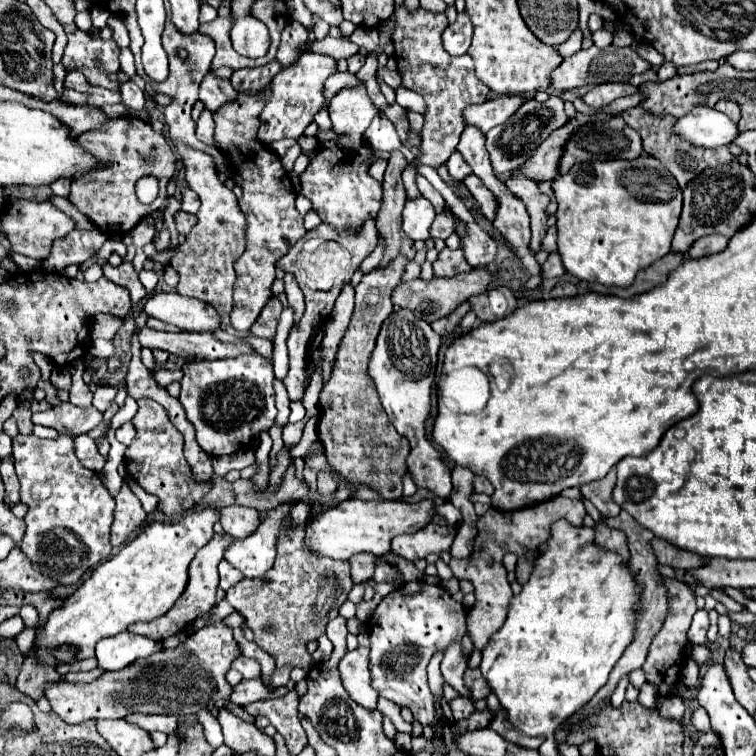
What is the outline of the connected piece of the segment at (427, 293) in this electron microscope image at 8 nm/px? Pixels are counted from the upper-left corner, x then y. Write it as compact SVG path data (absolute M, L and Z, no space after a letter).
M475 268L471 272L465 274L457 274L453 278L431 278L431 280L423 280L423 278L415 278L409 282L399 282L393 288L391 300L393 304L401 306L401 308L409 308L413 310L419 318L425 318L429 324L437 318L447 316L449 312L453 312L461 302L465 302L469 296L473 294L481 294L485 292L487 284L493 282L493 274L485 268Z

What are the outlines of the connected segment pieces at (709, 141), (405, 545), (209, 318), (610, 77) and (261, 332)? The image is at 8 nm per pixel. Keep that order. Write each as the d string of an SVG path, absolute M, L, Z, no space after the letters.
M697 106L689 114L677 118L673 132L689 144L701 148L725 146L739 134L737 124L729 122L725 114L705 106Z
M429 522L429 526L421 528L421 532L395 536L393 538L393 552L415 562L419 558L425 558L427 554L441 554L449 552L451 544L457 536L455 526L439 526L435 522Z
M177 292L149 294L143 300L143 310L151 318L157 318L165 324L173 324L189 332L211 332L221 326L221 318L209 304L185 298Z
M591 46L589 50L579 50L577 54L569 56L567 60L561 62L561 66L557 66L557 70L553 70L551 78L551 86L557 90L573 90L585 84L605 84L605 82L627 82L631 76L641 74L649 70L649 64L645 60L641 60L631 48L615 48L615 46L607 46L607 48L597 48Z
M271 298L269 304L263 308L263 312L259 314L259 318L255 320L255 324L251 326L249 334L259 336L259 338L267 338L267 340L275 340L275 332L277 332L277 320L283 312L283 304L279 298Z

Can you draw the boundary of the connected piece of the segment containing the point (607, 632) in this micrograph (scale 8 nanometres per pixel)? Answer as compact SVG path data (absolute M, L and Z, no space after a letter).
M565 520L553 524L549 550L537 558L533 578L523 584L521 594L511 598L505 624L481 652L479 670L517 732L525 736L553 736L569 716L581 710L607 684L609 672L633 640L635 612L639 608L637 594L639 586L633 582L627 564L613 552L597 550L589 528L577 530Z

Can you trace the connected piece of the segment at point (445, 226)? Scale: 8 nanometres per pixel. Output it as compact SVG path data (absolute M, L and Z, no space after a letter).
M445 208L433 222L433 226L430 227L430 237L440 238L441 240L447 240L451 234L455 232L455 220L451 218L449 214L449 208Z

